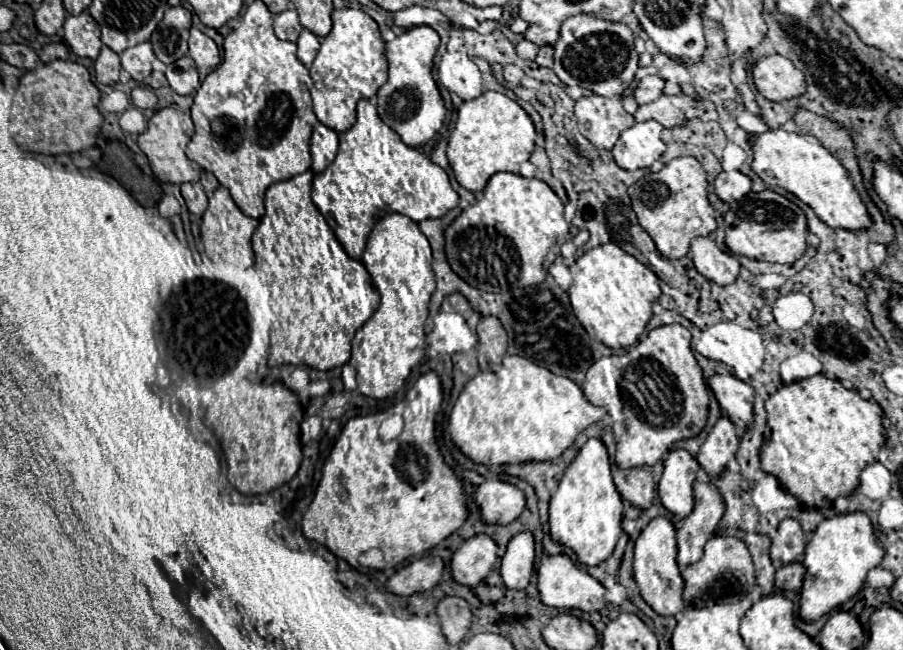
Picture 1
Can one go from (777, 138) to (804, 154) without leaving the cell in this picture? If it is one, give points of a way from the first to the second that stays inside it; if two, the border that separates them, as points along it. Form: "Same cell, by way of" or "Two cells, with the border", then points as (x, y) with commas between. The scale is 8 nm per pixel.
Same cell, by way of (791, 147)

